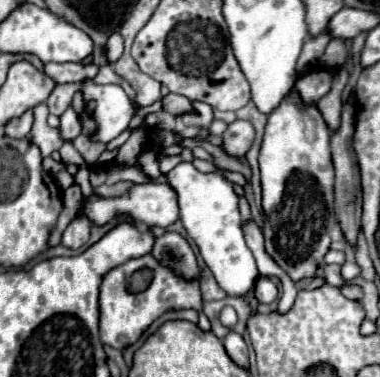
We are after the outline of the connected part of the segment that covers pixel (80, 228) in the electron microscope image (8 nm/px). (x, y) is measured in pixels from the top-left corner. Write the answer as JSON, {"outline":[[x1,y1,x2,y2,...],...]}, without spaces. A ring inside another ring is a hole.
{"outline":[[77,215,67,229,63,231,63,239,61,243,69,249,79,249,81,245,85,245,89,241,89,229,91,229,91,221,85,215]]}

